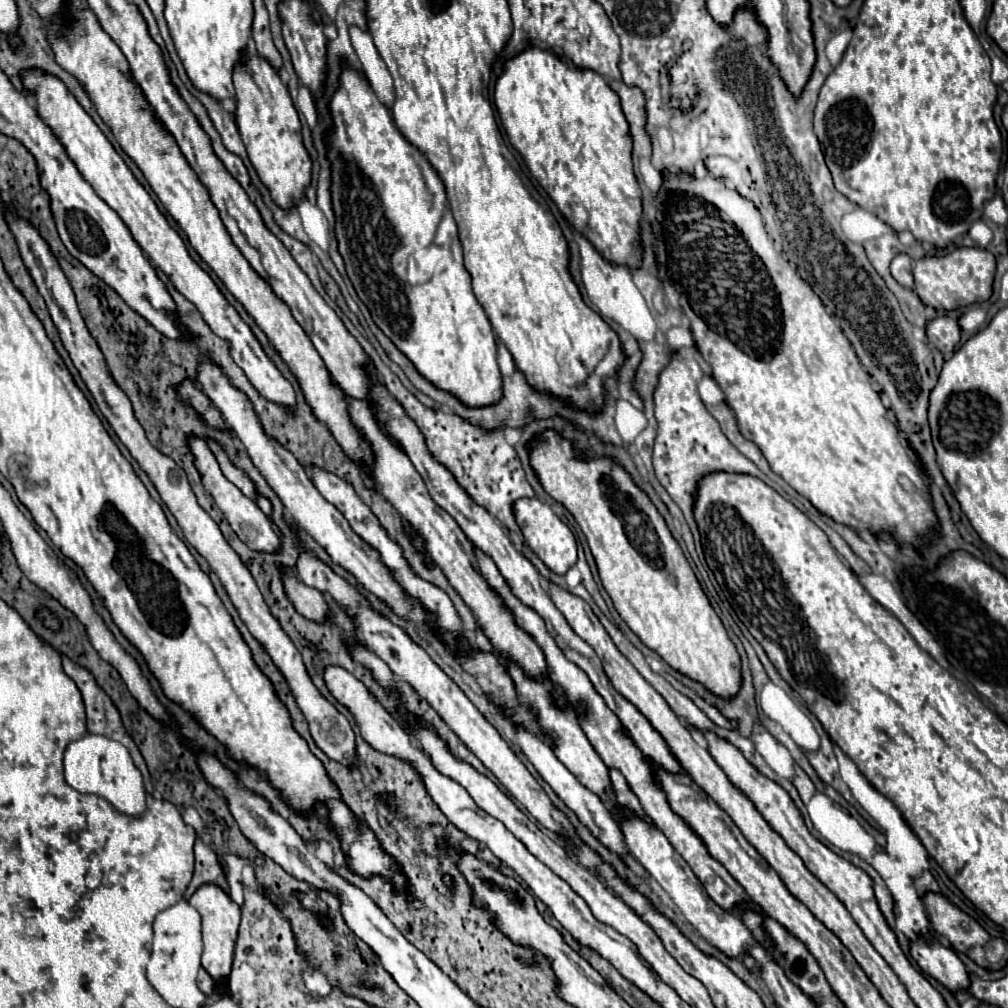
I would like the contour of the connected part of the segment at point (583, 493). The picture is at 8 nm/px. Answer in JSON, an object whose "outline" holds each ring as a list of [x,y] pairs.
{"outline":[[[546,431],[540,439],[530,443],[530,465],[534,467],[546,493],[560,501],[574,515],[576,523],[584,531],[590,551],[596,559],[602,585],[626,625],[674,671],[702,683],[716,697],[732,699],[742,687],[742,661],[736,651],[736,645],[728,637],[720,617],[716,615],[706,593],[702,591],[678,541],[670,535],[662,515],[652,505],[648,495],[638,489],[630,475],[618,465],[614,465],[610,459],[580,459],[578,451],[572,451],[572,443],[562,439],[554,431]]]}

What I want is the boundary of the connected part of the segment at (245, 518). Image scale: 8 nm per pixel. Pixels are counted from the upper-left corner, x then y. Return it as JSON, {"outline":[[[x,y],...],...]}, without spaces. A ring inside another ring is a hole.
{"outline":[[[190,435],[190,437],[188,437],[188,449],[190,449],[192,457],[194,457],[194,465],[196,465],[198,473],[200,473],[200,477],[202,477],[202,485],[204,485],[206,493],[212,495],[216,507],[218,507],[218,509],[222,511],[222,515],[228,519],[228,523],[230,523],[230,527],[234,529],[234,533],[238,535],[238,539],[240,539],[242,543],[246,543],[250,549],[258,551],[258,553],[276,553],[278,547],[280,547],[280,539],[278,539],[278,535],[274,533],[274,529],[272,529],[268,517],[258,509],[258,505],[256,505],[252,499],[248,499],[234,483],[230,483],[230,481],[222,475],[222,471],[220,471],[220,467],[218,467],[218,461],[216,461],[216,457],[212,455],[212,451],[208,449],[206,441],[200,439],[200,437]]]}

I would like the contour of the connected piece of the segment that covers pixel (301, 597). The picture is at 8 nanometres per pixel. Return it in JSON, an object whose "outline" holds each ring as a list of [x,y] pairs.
{"outline":[[[284,567],[282,571],[284,571],[282,583],[284,583],[286,595],[290,597],[290,601],[298,609],[298,613],[302,613],[306,619],[322,621],[328,611],[328,605],[326,605],[326,599],[322,597],[322,593],[318,589],[310,589],[308,585],[302,585],[292,569]]]}

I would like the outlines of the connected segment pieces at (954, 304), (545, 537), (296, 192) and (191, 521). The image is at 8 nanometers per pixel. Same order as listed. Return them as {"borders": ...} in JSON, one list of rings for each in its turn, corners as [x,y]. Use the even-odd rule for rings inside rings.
{"borders":[[[[960,247],[946,257],[924,257],[914,261],[912,275],[916,281],[916,295],[924,305],[938,311],[952,311],[958,307],[984,303],[992,295],[992,283],[996,273],[996,259],[990,251],[978,247]],[[964,303],[964,305],[958,305]]],[[[522,497],[522,501],[514,501],[514,517],[518,517],[518,527],[524,535],[526,545],[544,561],[544,565],[550,571],[564,575],[576,563],[576,539],[572,531],[560,521],[560,517],[554,515],[554,511],[546,503],[542,503],[536,497]]],[[[248,51],[244,55],[246,63],[238,65],[234,71],[238,99],[236,125],[246,145],[248,159],[264,187],[270,191],[272,201],[288,211],[302,199],[312,181],[312,161],[302,141],[302,123],[278,71],[262,57],[248,55]]],[[[8,213],[6,215],[10,229],[18,241],[20,247],[20,255],[24,265],[30,269],[30,275],[40,291],[40,295],[44,297],[48,311],[52,315],[54,325],[60,331],[62,343],[68,349],[74,367],[78,369],[80,377],[84,379],[84,383],[88,385],[92,397],[96,399],[96,405],[100,407],[100,411],[104,413],[104,417],[108,419],[108,423],[112,425],[112,429],[116,431],[118,439],[128,447],[130,455],[138,461],[138,465],[146,471],[146,475],[150,477],[150,481],[154,483],[154,487],[158,489],[162,501],[168,505],[170,513],[176,517],[178,525],[182,527],[182,533],[186,537],[186,541],[208,561],[210,569],[218,575],[218,579],[222,581],[230,601],[234,603],[240,619],[244,621],[244,625],[248,627],[248,631],[262,643],[262,647],[266,649],[266,653],[272,657],[272,661],[276,663],[276,667],[280,669],[280,673],[284,675],[290,691],[294,693],[294,699],[300,707],[300,711],[304,713],[308,725],[310,725],[310,735],[316,741],[316,745],[332,759],[342,763],[344,767],[352,767],[356,761],[356,743],[354,743],[354,731],[348,723],[348,719],[330,703],[326,701],[318,689],[314,687],[314,683],[310,681],[310,675],[306,673],[306,667],[302,665],[302,655],[298,653],[298,649],[294,647],[294,643],[290,641],[290,637],[282,631],[280,623],[272,617],[268,605],[262,599],[262,593],[256,585],[256,581],[252,579],[250,571],[246,569],[246,565],[242,565],[240,557],[234,553],[234,549],[230,549],[228,541],[222,537],[218,525],[212,521],[212,517],[196,503],[196,497],[190,489],[190,483],[186,479],[186,473],[182,467],[178,467],[170,457],[158,453],[158,449],[154,449],[150,445],[150,441],[146,439],[146,433],[142,429],[142,425],[136,421],[130,399],[122,393],[122,389],[118,389],[118,385],[114,385],[114,379],[110,377],[110,371],[106,367],[106,361],[96,345],[96,341],[90,337],[82,315],[78,311],[76,299],[74,299],[74,291],[70,287],[70,283],[66,281],[66,275],[62,273],[58,261],[54,259],[54,255],[50,253],[46,241],[42,241],[42,237],[38,235],[38,231],[24,219],[18,219],[16,215]]]]}

